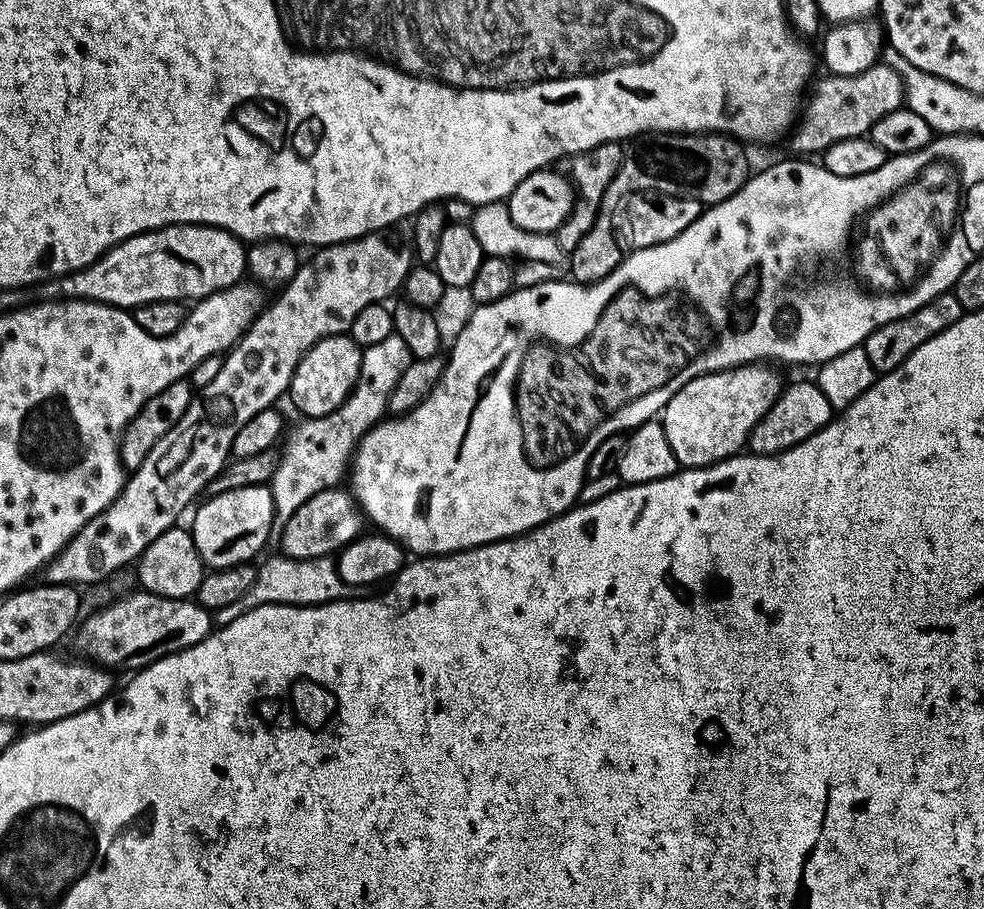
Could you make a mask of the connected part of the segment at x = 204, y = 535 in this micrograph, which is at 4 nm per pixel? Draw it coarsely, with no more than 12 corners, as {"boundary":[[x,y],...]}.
{"boundary":[[268,484],[217,492],[190,523],[204,565],[255,561],[272,529]]}

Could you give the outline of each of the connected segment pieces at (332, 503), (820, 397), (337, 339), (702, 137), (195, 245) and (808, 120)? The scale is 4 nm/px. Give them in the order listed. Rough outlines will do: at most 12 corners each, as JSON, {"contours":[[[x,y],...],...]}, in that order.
{"contours":[[[327,488],[286,522],[279,551],[305,560],[361,535],[351,491]],[[811,379],[783,389],[748,436],[777,456],[834,419]],[[319,340],[290,385],[301,417],[325,416],[358,382],[361,348]],[[653,132],[625,147],[598,218],[567,257],[593,284],[620,264],[614,203],[665,192],[720,204],[750,175],[718,132]],[[209,224],[126,238],[40,300],[195,302],[245,279]],[[883,62],[824,74],[790,133],[796,154],[868,136],[905,107]]]}

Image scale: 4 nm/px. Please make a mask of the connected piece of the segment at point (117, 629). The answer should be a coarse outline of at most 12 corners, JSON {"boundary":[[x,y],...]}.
{"boundary":[[143,590],[85,615],[81,653],[145,668],[202,642],[213,613]]}

